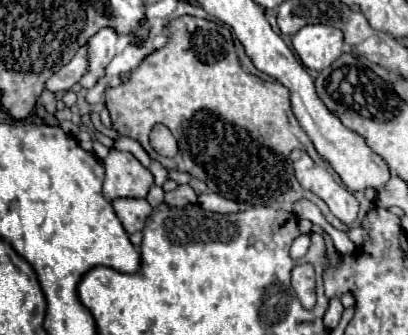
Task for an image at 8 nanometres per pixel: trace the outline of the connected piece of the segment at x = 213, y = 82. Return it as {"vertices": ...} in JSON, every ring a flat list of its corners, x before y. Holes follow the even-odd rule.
{"vertices":[[181,16,179,20,173,20,169,24,169,32,171,36,165,48,159,48,151,56,147,56,141,66,131,72,127,82,121,82,119,86,107,90,105,104,113,120,113,130,121,136,135,138,147,150,147,154,153,160,161,162,167,170,187,172,193,178,203,180,211,192,237,202,239,208,275,206,289,210,297,200,309,198,321,208,329,224,339,230,347,230,347,226,331,216,331,212,325,212,327,206,321,198,311,192,303,192,301,184,295,178,295,172,291,170,291,150,315,152,315,148,291,110,289,90,279,82,261,80,259,76,253,76,241,68,233,46,233,36,227,26,195,16],[155,124,165,124,179,140,181,152,177,152,177,156,165,158,153,150,153,146,149,144,149,134]]}

